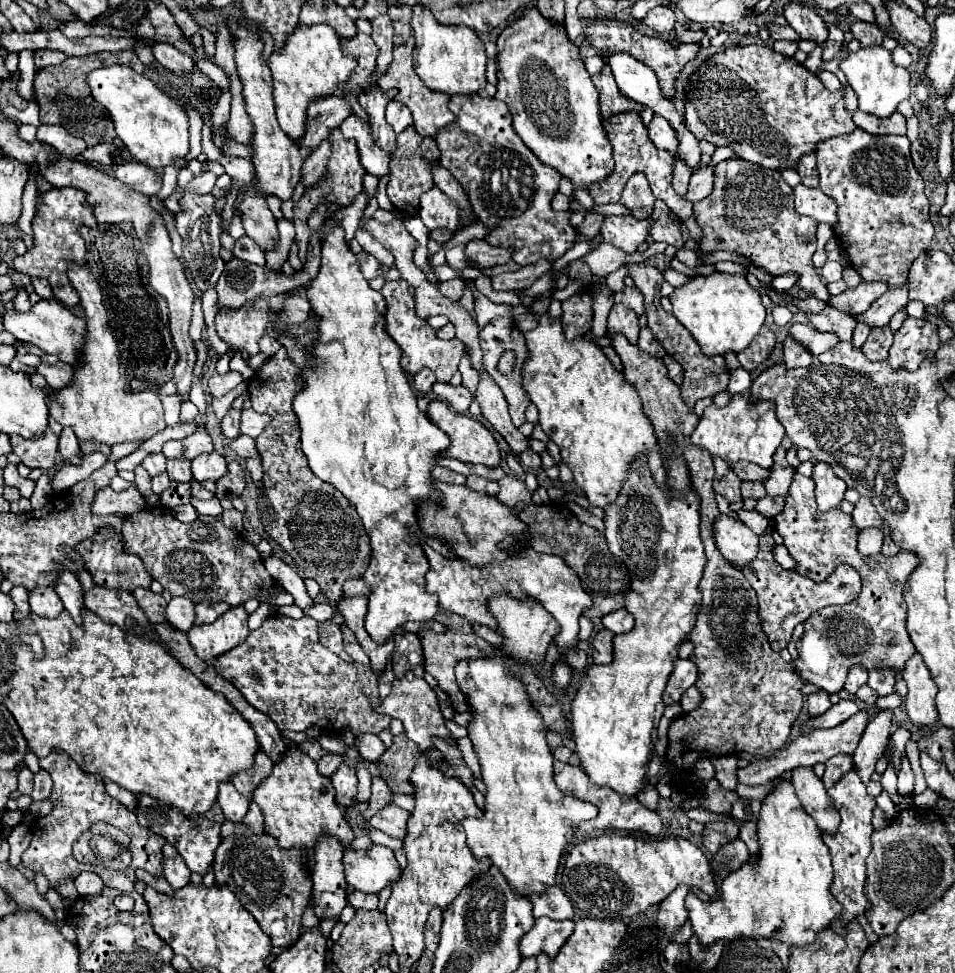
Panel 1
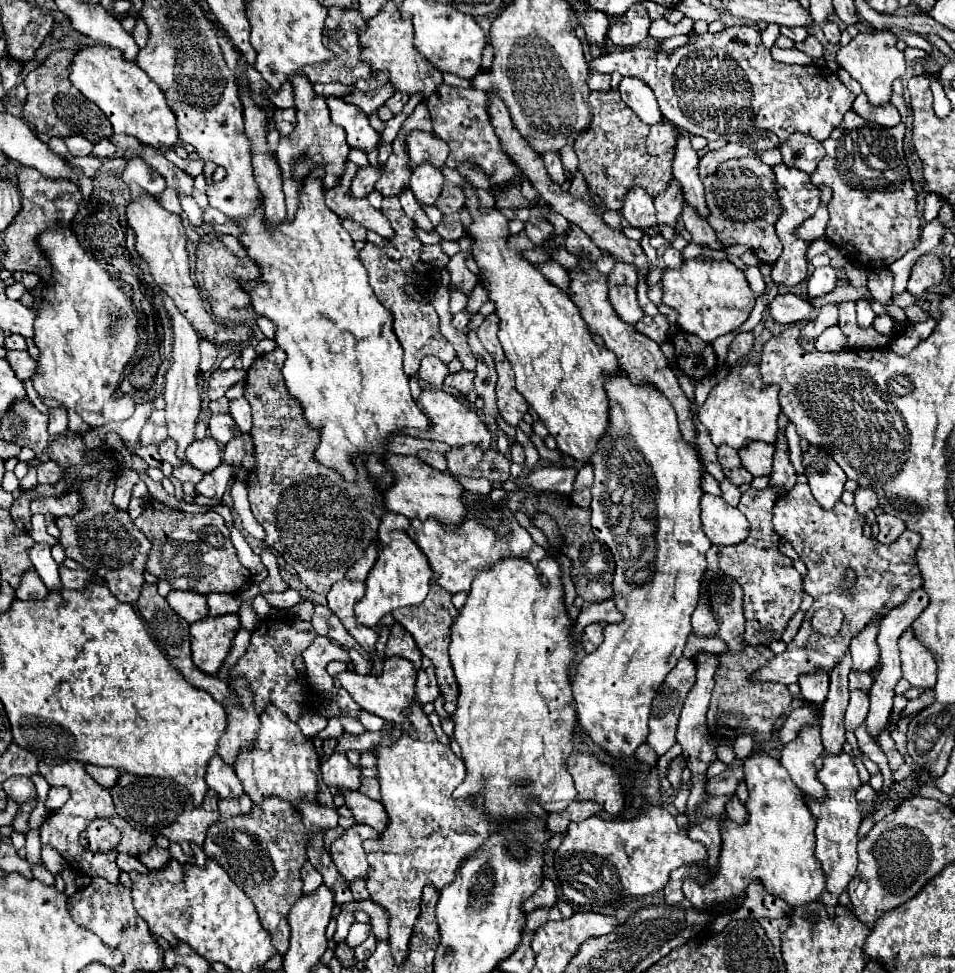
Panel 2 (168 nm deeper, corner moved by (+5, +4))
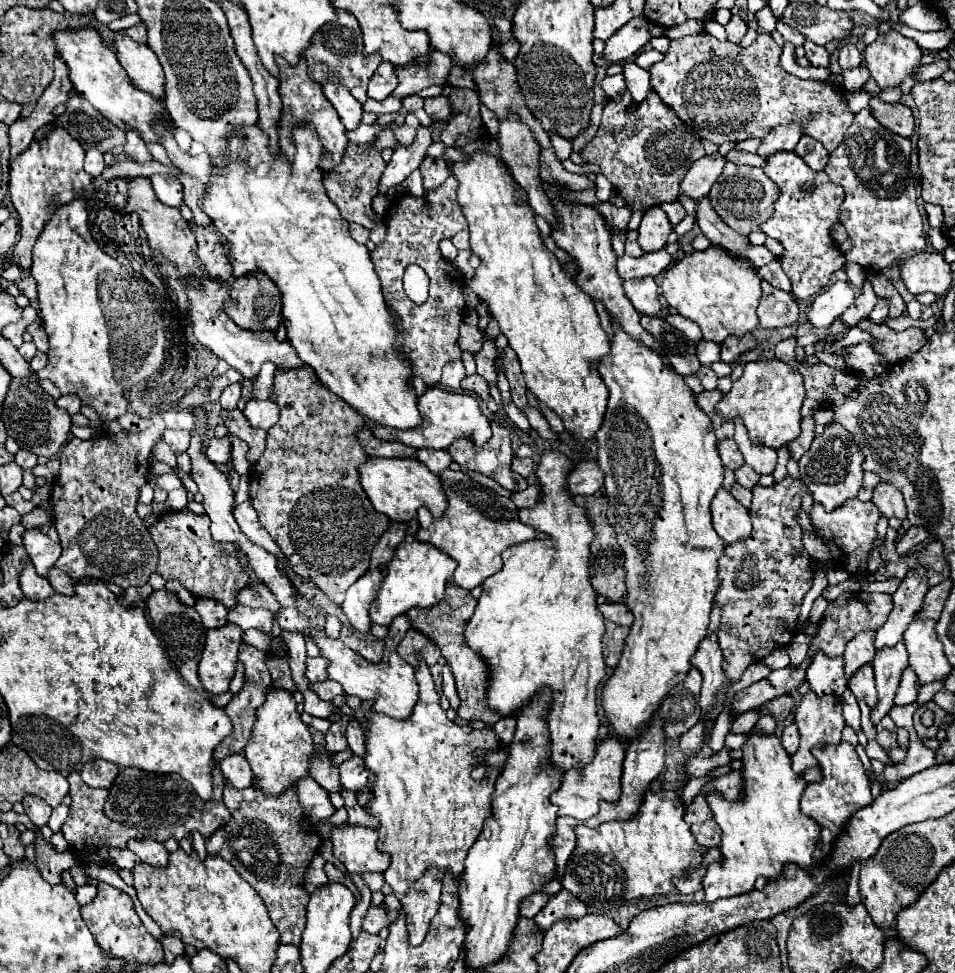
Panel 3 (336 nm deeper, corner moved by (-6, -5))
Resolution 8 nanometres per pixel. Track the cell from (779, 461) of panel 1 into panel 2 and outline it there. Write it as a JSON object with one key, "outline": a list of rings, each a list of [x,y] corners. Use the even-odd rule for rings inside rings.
{"outline":[[[755,441],[749,447],[739,451],[739,457],[743,461],[743,467],[753,475],[753,477],[765,477],[771,475],[773,471],[773,445]]]}

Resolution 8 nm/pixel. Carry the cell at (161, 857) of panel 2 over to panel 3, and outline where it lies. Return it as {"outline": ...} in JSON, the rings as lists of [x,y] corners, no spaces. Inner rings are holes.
{"outline":[[[132,838],[128,848],[146,864],[150,866],[168,866],[168,852],[164,844],[156,842],[154,838]]]}

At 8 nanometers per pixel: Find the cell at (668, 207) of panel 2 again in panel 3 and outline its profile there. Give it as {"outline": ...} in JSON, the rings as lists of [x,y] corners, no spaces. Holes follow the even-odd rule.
{"outline":[[[720,152],[700,158],[698,162],[694,162],[690,166],[688,174],[684,176],[684,180],[680,184],[680,190],[686,192],[690,198],[704,198],[710,192],[716,178],[720,176],[724,162],[726,160]]]}

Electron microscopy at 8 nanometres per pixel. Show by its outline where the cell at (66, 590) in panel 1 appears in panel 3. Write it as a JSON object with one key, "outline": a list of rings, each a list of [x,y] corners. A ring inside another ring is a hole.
{"outline":[[[28,528],[22,534],[22,544],[40,576],[46,576],[60,558],[60,544],[50,540],[40,528]]]}

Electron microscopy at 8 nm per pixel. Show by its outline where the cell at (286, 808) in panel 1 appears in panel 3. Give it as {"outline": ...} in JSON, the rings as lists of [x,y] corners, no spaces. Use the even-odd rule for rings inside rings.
{"outline":[[[268,686],[266,700],[256,710],[256,722],[244,748],[244,756],[248,758],[254,776],[260,780],[262,790],[270,794],[282,794],[286,788],[294,788],[300,778],[308,776],[308,760],[312,758],[312,752],[314,742],[308,726],[302,722],[296,710],[294,696],[278,686]]]}

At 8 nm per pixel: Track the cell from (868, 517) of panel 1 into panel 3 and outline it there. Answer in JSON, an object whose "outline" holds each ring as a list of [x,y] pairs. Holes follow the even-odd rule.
{"outline":[[[880,482],[874,490],[874,498],[872,502],[878,506],[880,514],[886,518],[906,518],[906,506],[904,506],[904,496],[900,494],[900,490],[896,490],[896,486],[888,484],[888,482]]]}

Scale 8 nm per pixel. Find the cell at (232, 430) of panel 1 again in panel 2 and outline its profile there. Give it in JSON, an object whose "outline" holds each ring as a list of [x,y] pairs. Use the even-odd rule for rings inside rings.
{"outline":[[[221,413],[221,415],[211,415],[209,433],[217,443],[227,445],[233,437],[237,437],[239,429],[237,429],[237,425],[229,413]]]}

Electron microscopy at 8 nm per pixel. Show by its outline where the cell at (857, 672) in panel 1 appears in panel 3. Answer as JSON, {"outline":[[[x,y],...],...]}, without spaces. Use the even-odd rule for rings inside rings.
{"outline":[[[916,566],[906,574],[900,588],[892,596],[894,608],[892,608],[886,624],[880,630],[876,630],[876,642],[874,642],[876,648],[894,646],[902,640],[902,634],[908,628],[908,624],[912,622],[918,608],[922,606],[922,598],[928,588],[930,586],[928,586],[922,566]]]}

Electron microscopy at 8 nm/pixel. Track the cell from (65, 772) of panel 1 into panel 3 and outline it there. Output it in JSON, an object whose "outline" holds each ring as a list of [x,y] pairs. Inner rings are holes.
{"outline":[[[72,772],[68,776],[70,782],[70,796],[72,796],[72,804],[70,804],[70,814],[66,818],[66,822],[62,824],[62,834],[66,838],[66,842],[70,844],[70,852],[82,862],[82,864],[98,864],[98,866],[112,866],[114,870],[118,870],[112,860],[106,856],[106,852],[110,848],[126,848],[126,842],[130,838],[140,838],[140,832],[136,832],[130,826],[124,826],[120,822],[108,820],[104,818],[104,802],[108,796],[108,790],[98,790],[98,788],[90,788],[82,782],[78,772]]]}

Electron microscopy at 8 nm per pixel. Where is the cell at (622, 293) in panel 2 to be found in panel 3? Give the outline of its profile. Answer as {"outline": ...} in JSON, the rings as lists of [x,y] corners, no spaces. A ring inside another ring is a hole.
{"outline":[[[646,276],[640,280],[626,280],[624,292],[640,314],[644,314],[644,316],[660,314],[662,306],[658,302],[658,286],[652,276]]]}

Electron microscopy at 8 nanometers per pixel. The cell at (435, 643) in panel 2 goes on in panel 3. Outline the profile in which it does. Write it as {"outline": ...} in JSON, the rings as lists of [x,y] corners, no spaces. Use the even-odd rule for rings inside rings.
{"outline":[[[450,582],[446,586],[446,594],[440,600],[440,604],[430,606],[428,610],[410,610],[408,614],[412,618],[412,626],[420,630],[422,634],[426,634],[428,638],[432,638],[440,646],[442,656],[452,668],[452,673],[456,678],[456,690],[460,696],[458,716],[464,720],[470,720],[470,718],[482,720],[484,724],[492,726],[500,720],[500,714],[492,714],[484,706],[484,694],[488,692],[488,670],[484,670],[484,662],[480,662],[480,658],[476,658],[476,654],[472,654],[472,650],[468,650],[468,644],[464,642],[464,626],[470,622],[474,608],[476,608],[476,600],[472,598],[472,594]]]}

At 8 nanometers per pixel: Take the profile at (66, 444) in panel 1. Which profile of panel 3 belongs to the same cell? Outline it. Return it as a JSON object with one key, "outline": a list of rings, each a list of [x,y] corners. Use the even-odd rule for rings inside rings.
{"outline":[[[64,394],[64,396],[60,396],[60,398],[56,400],[56,406],[68,410],[70,414],[76,414],[76,412],[80,412],[82,402],[80,402],[80,398],[76,398],[76,394]]]}

